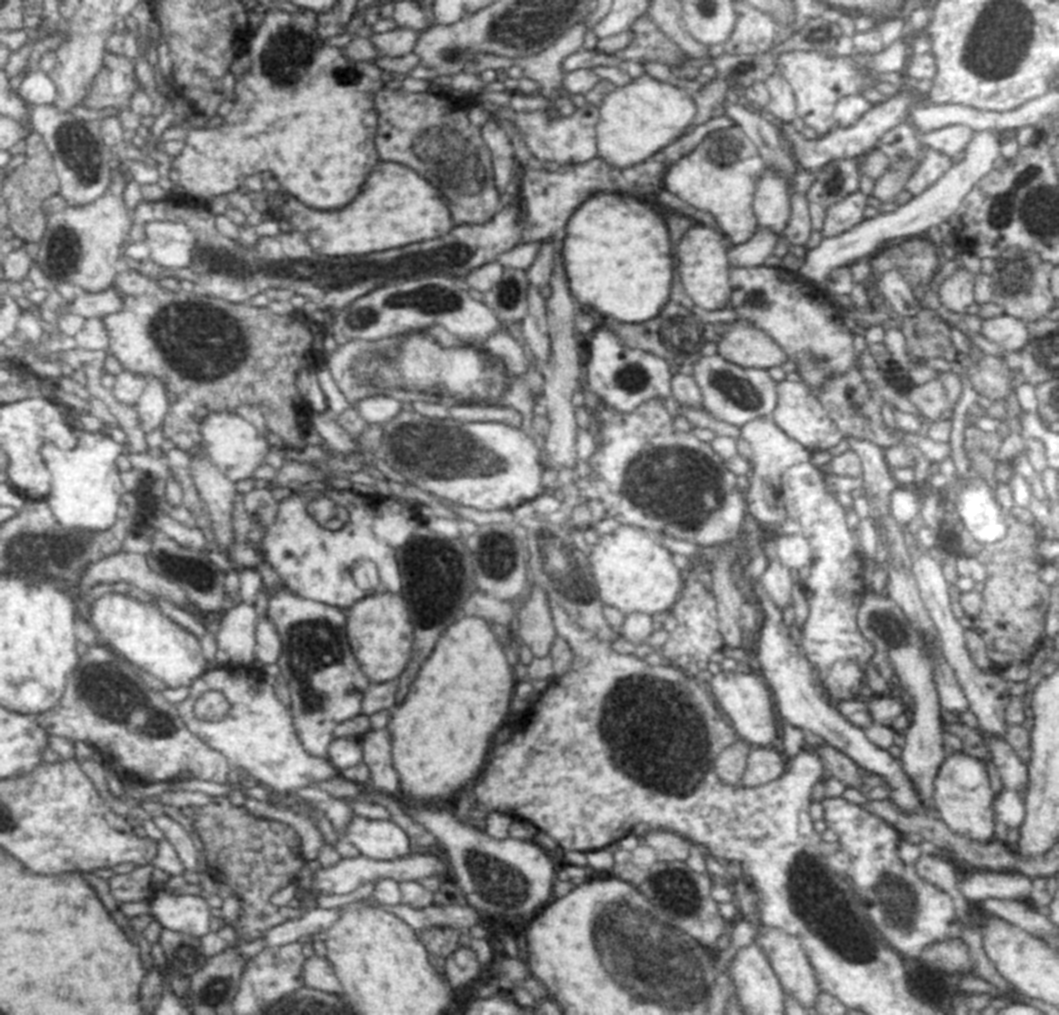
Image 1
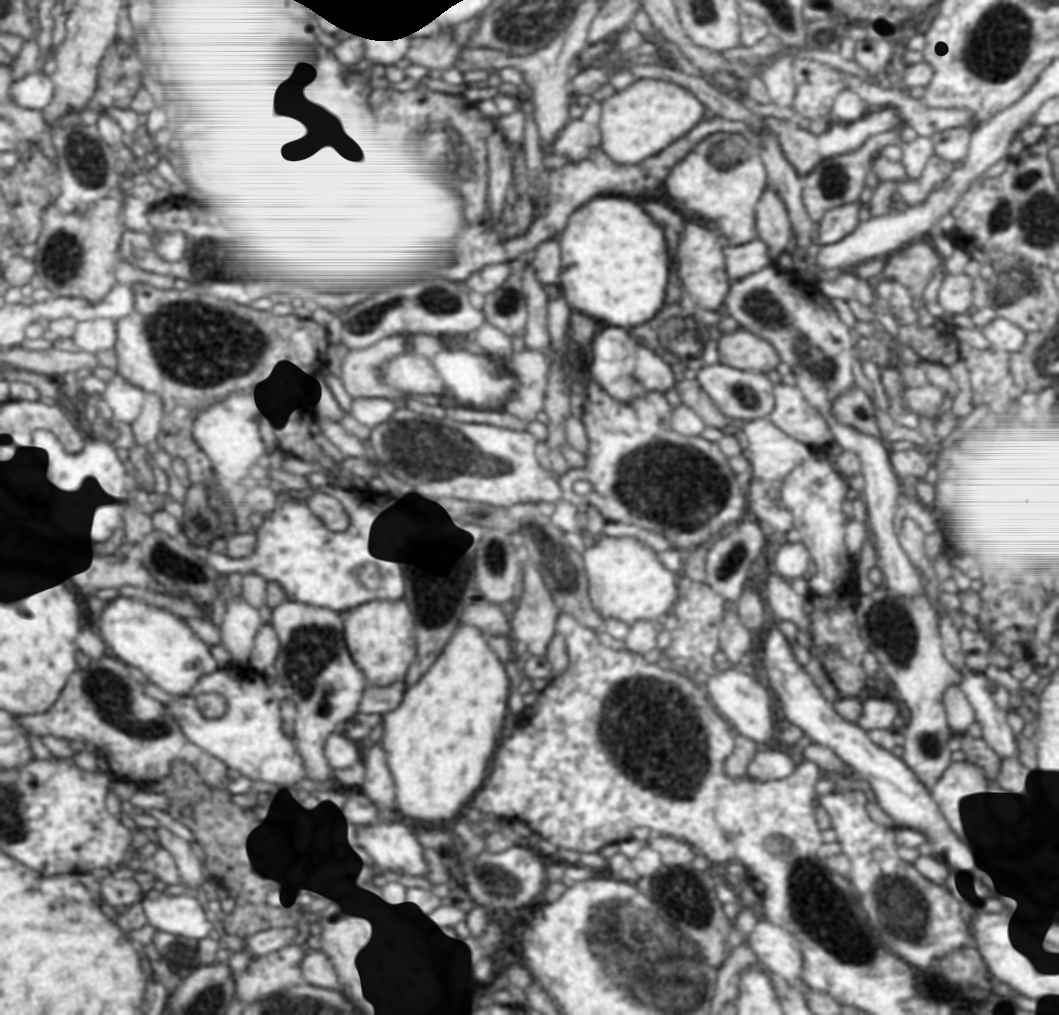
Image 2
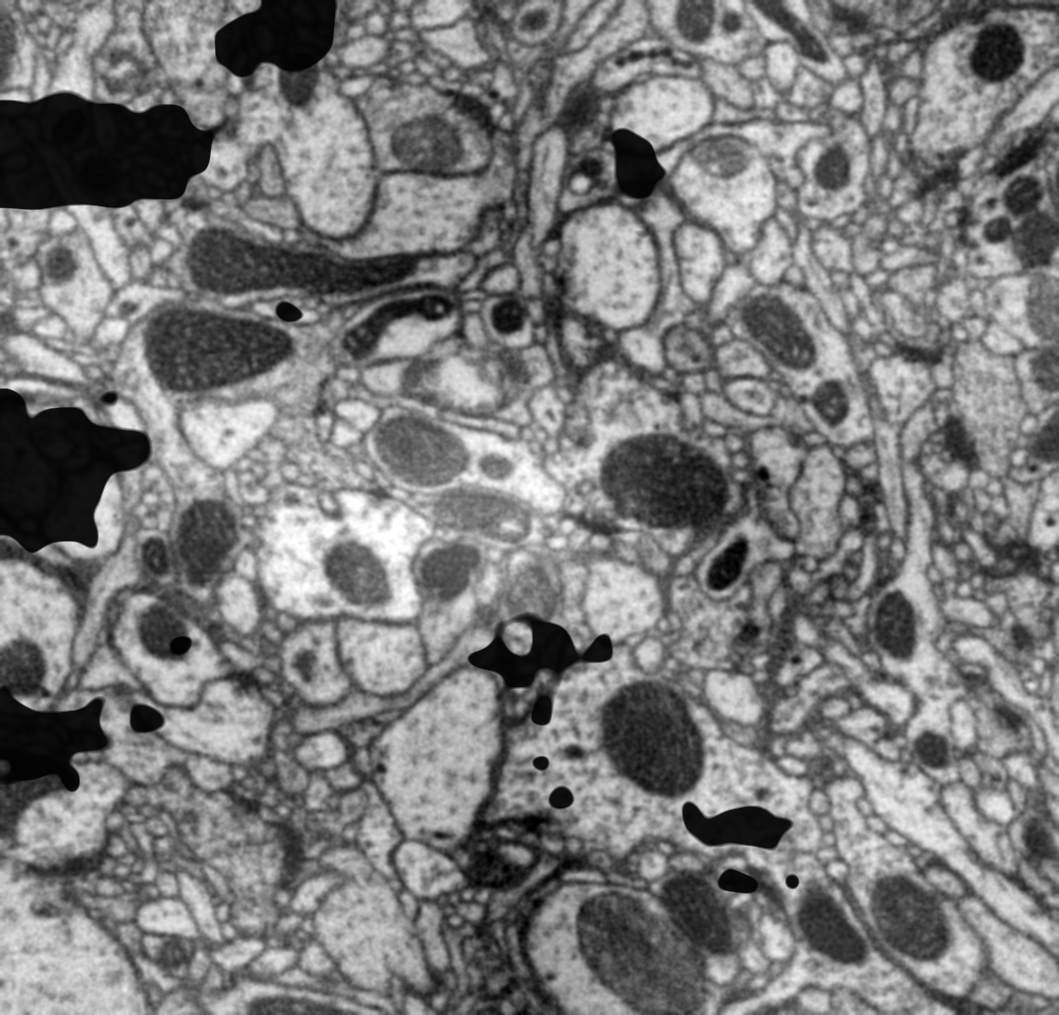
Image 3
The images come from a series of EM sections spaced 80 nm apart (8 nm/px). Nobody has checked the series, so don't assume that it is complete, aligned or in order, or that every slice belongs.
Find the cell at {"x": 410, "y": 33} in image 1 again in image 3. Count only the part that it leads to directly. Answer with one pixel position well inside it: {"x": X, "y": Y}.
{"x": 369, "y": 51}

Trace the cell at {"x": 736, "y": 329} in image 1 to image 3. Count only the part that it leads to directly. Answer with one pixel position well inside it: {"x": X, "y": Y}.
{"x": 736, "y": 359}

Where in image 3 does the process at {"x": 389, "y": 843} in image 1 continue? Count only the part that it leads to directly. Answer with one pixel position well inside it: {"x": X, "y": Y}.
{"x": 426, "y": 873}

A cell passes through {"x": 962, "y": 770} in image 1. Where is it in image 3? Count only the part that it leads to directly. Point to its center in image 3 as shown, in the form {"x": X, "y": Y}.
{"x": 991, "y": 842}

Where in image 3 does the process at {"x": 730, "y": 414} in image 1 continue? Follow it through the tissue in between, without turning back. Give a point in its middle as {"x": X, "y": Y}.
{"x": 755, "y": 396}

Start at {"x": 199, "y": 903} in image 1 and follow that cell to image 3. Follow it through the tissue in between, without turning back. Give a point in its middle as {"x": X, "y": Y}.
{"x": 164, "y": 916}

